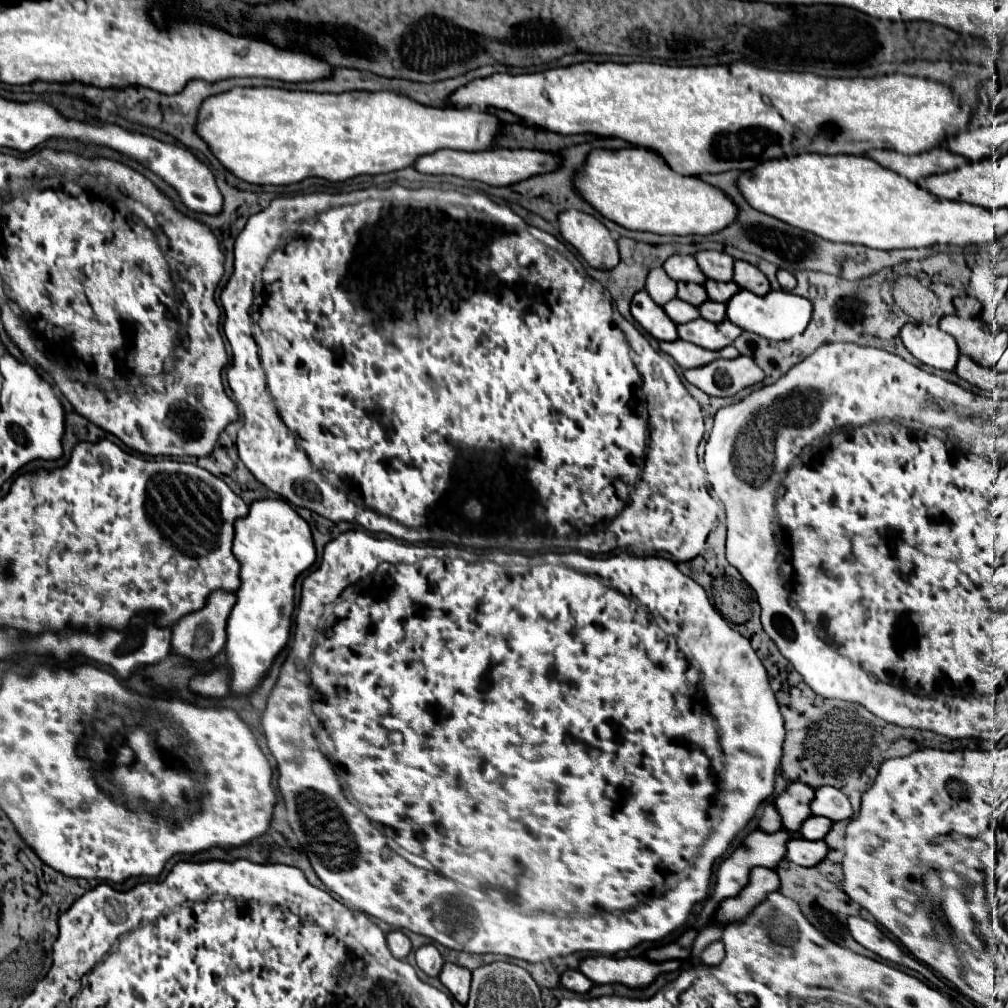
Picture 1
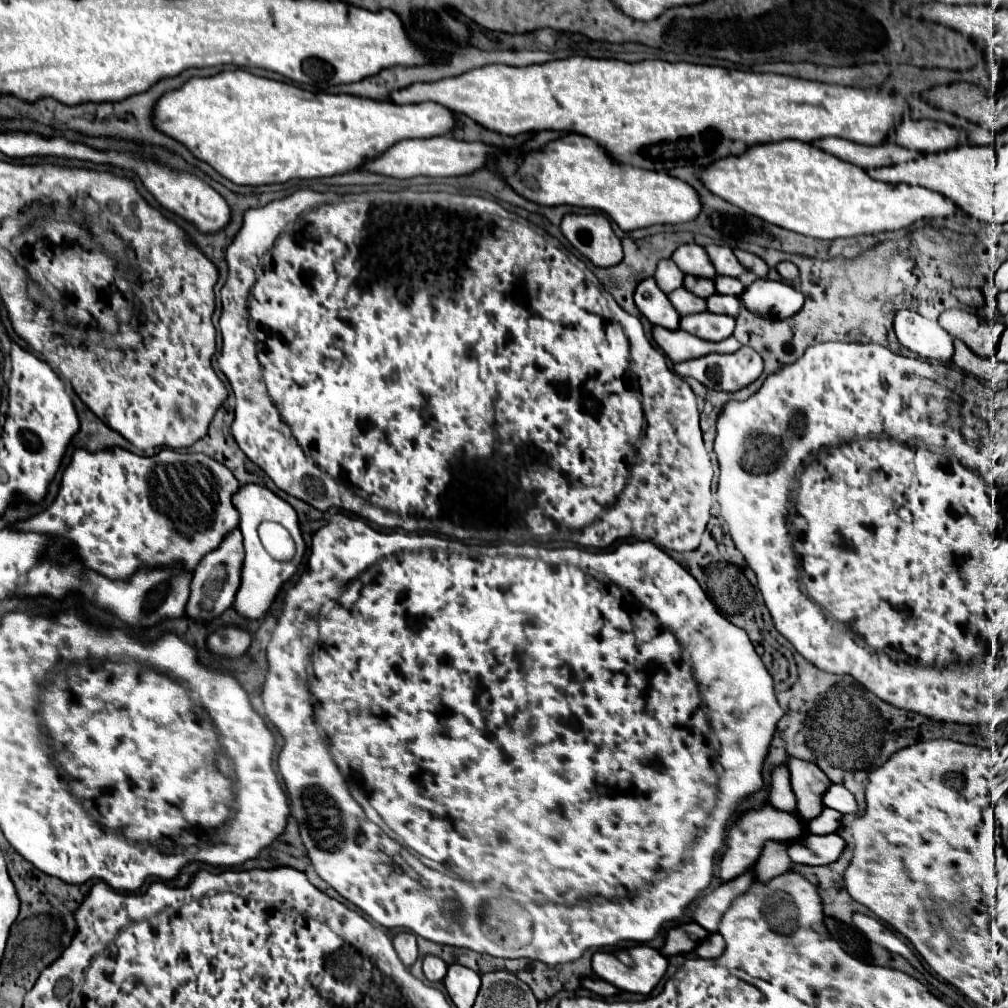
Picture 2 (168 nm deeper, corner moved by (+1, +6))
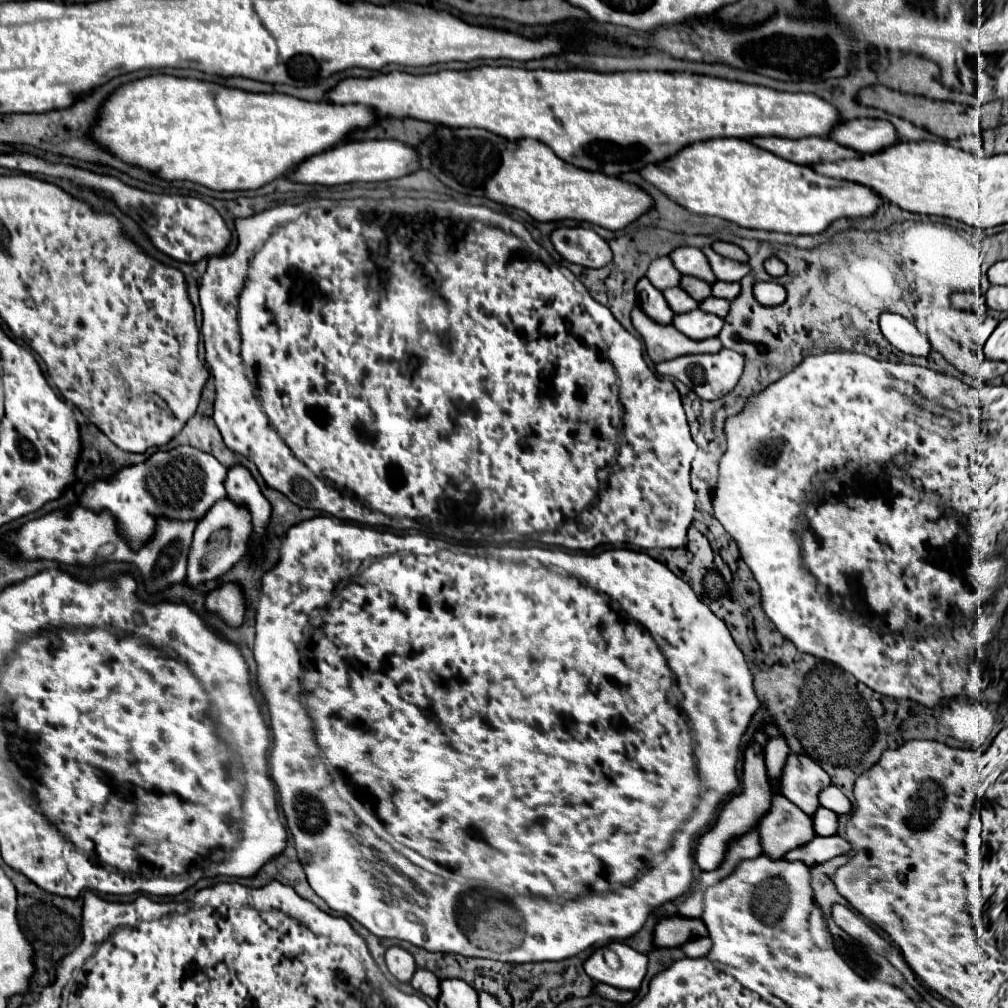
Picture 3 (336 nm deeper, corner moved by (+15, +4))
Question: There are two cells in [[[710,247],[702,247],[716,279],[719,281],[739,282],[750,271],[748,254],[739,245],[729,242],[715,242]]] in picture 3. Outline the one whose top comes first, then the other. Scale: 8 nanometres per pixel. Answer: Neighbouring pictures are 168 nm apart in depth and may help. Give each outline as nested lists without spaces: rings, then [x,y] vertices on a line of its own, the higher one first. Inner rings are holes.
[[[718,241],[711,245],[711,247],[718,255],[726,257],[726,259],[732,259],[739,263],[748,263],[749,261],[748,254],[746,254],[739,245]]]
[[[704,246],[701,250],[704,256],[706,256],[706,259],[708,259],[708,263],[716,279],[719,281],[739,282],[750,271],[747,263],[739,263],[732,259],[726,259],[726,257],[718,255],[710,247]]]

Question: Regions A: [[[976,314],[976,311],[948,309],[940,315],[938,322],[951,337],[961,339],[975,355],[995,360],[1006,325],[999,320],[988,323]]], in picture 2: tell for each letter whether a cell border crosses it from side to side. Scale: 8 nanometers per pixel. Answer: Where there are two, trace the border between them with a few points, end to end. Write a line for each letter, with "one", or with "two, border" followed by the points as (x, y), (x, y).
A: one

